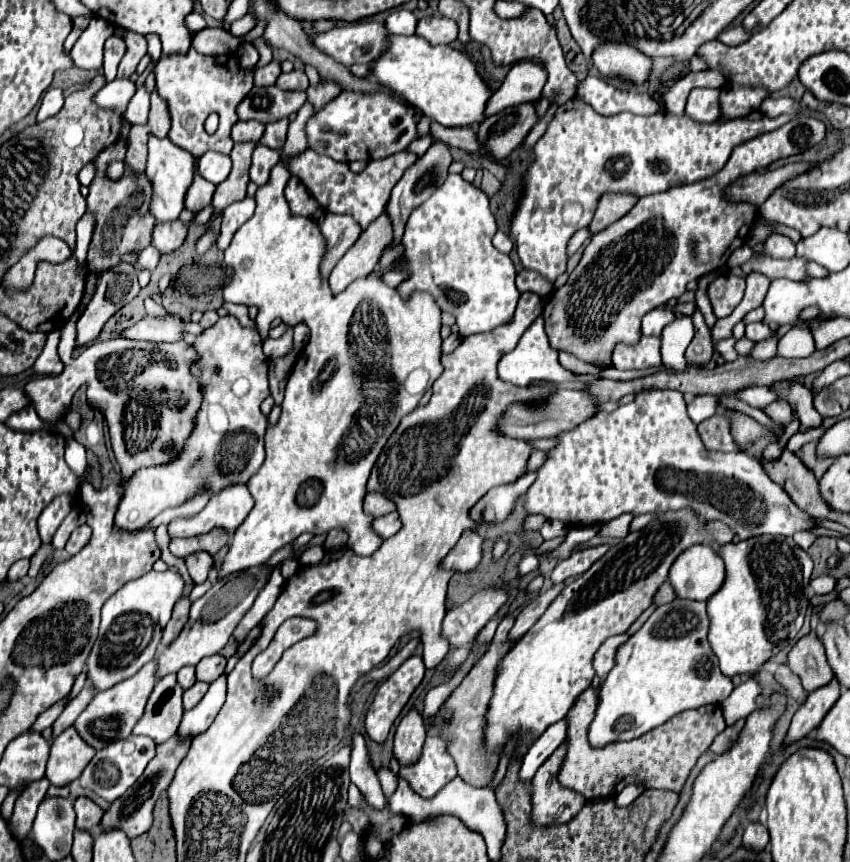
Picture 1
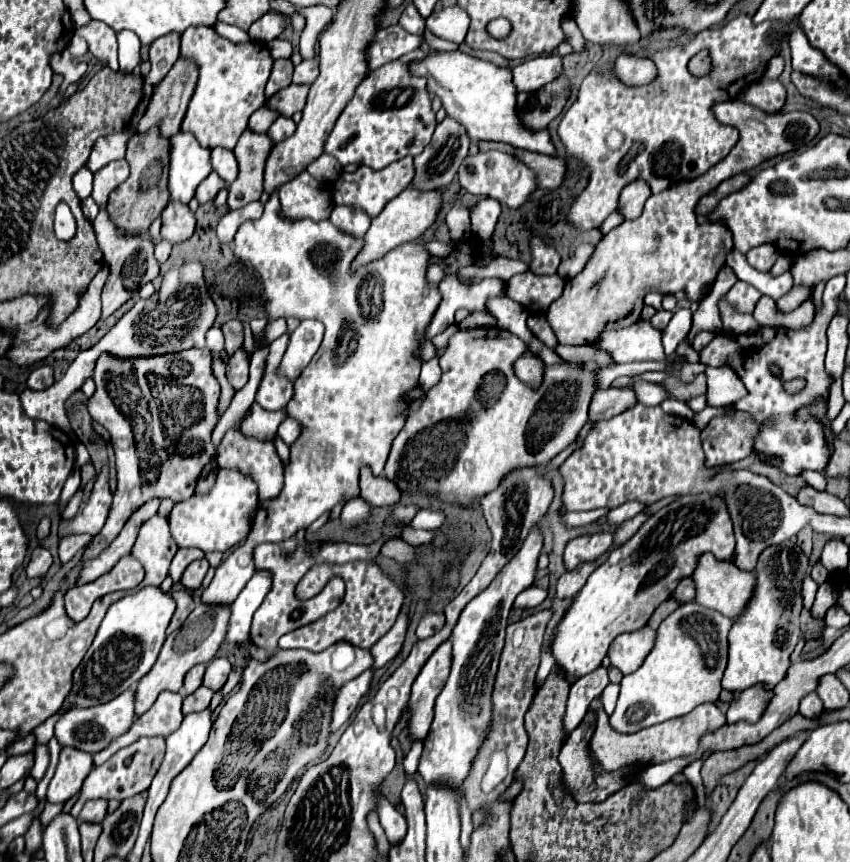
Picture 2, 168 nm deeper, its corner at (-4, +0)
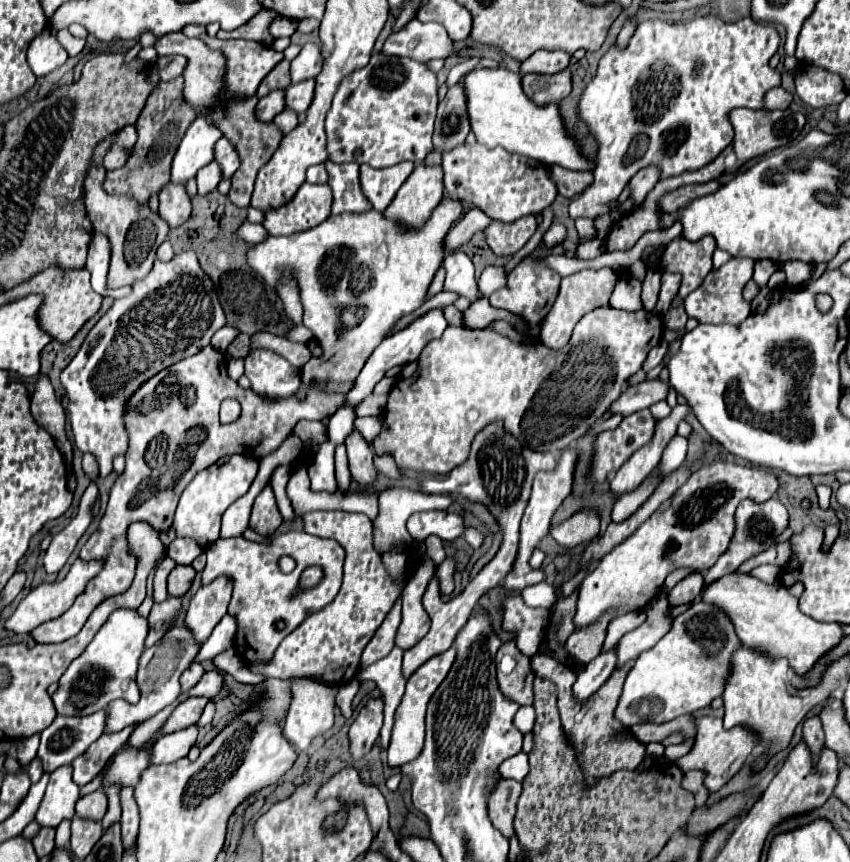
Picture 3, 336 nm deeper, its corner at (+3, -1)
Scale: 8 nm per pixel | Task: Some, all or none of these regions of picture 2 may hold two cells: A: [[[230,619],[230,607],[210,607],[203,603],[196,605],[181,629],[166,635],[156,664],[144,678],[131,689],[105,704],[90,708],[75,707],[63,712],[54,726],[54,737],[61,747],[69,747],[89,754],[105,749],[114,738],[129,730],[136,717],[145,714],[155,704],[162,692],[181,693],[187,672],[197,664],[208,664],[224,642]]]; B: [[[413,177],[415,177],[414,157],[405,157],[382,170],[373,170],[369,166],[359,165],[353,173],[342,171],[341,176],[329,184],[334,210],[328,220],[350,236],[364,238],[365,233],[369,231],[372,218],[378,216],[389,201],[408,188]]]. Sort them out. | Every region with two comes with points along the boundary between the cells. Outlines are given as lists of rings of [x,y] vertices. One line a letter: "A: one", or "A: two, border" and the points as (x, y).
A: two, border (134, 687), (133, 712), (136, 716)
B: two, border (334, 205), (349, 204), (360, 206), (372, 217)

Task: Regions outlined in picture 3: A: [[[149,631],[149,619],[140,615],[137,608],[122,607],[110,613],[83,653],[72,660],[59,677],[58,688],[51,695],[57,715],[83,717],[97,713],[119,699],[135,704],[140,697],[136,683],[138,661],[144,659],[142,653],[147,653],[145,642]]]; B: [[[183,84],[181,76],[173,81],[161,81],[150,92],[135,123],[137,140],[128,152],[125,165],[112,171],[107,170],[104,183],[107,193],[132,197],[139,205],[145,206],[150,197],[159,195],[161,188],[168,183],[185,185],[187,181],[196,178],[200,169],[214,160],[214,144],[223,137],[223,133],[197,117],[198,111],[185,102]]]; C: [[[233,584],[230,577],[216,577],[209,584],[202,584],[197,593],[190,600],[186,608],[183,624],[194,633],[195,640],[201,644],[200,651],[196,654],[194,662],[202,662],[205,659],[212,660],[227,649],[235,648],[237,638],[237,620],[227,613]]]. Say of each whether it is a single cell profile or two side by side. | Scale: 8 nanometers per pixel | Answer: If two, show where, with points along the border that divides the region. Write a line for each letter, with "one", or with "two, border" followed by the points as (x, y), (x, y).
A: one
B: two, border (197, 118), (187, 127), (172, 157), (170, 164), (171, 182)
C: two, border (226, 611), (215, 624), (207, 639), (201, 644)

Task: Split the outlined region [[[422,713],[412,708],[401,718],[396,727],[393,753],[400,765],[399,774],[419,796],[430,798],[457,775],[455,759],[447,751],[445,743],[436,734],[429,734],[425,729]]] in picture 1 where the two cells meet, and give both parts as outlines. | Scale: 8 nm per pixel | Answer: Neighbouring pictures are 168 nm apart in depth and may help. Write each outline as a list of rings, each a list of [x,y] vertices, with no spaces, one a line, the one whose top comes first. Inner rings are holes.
[[[412,708],[401,718],[396,727],[393,753],[399,765],[416,762],[423,749],[426,737],[422,713]]]
[[[428,734],[416,762],[400,765],[399,774],[419,796],[430,798],[457,775],[455,759],[436,734]]]

